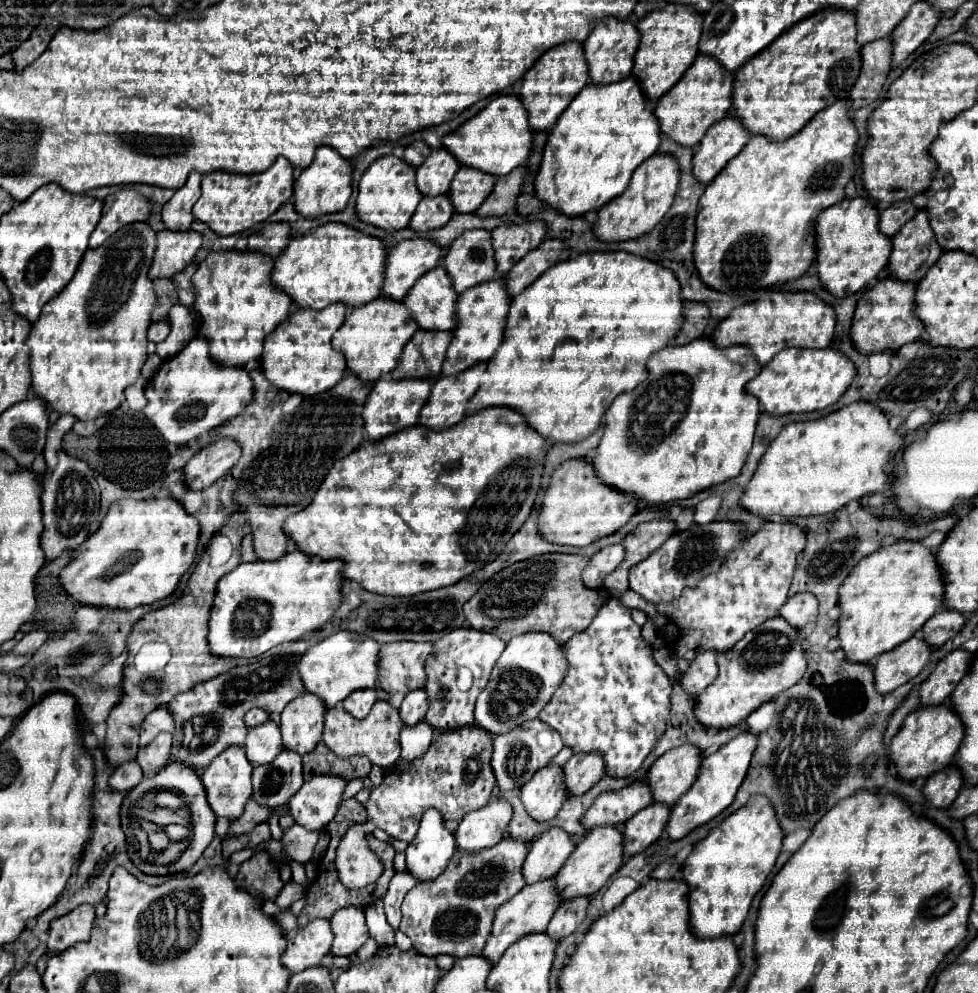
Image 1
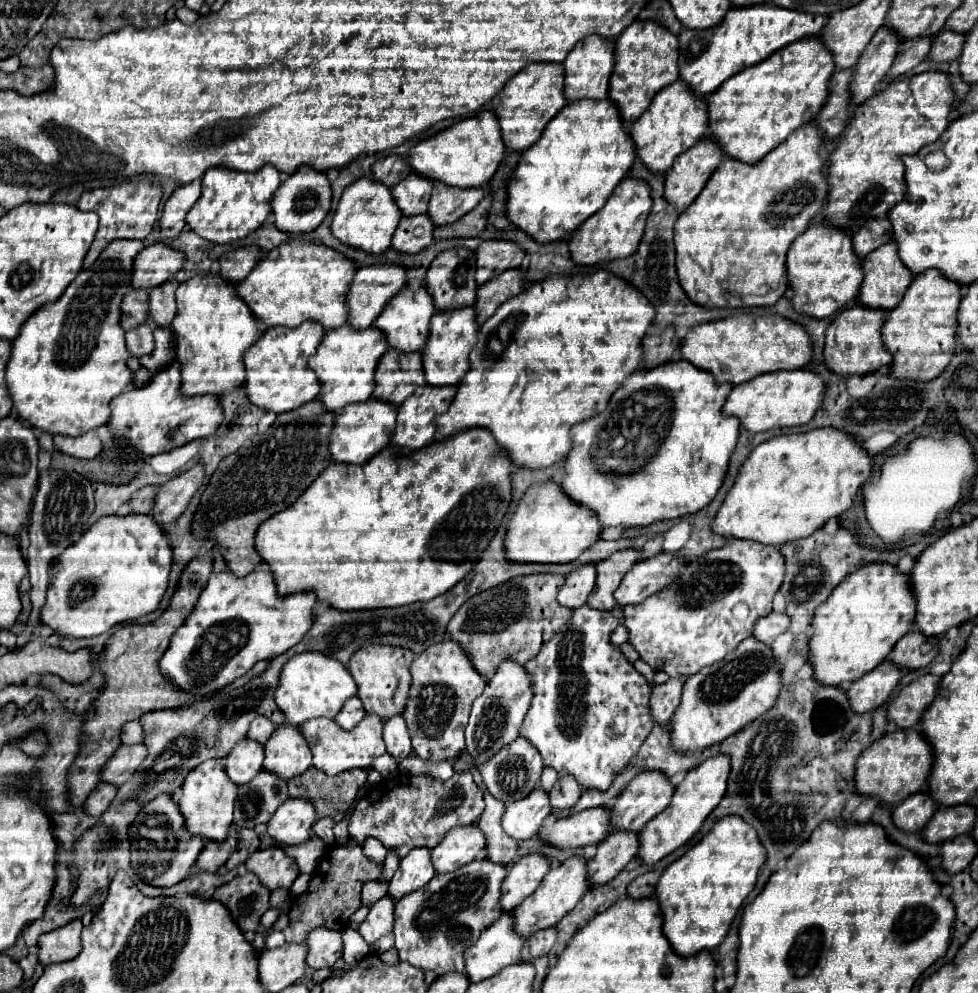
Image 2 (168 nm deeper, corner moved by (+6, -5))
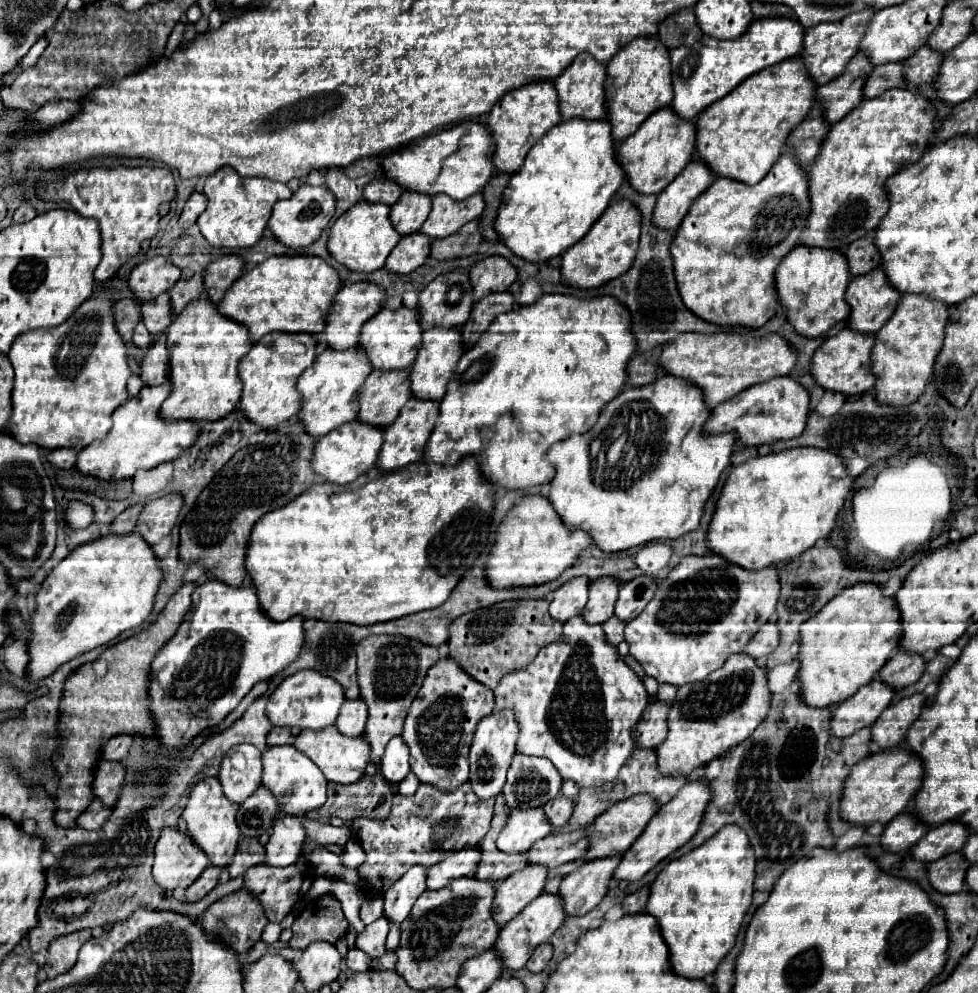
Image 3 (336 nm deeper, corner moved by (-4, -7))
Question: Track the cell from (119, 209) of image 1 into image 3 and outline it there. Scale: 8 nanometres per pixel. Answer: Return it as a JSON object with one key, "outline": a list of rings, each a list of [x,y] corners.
{"outline":[[[96,167],[96,169],[80,169],[76,175],[66,177],[64,181],[56,183],[36,183],[38,195],[44,201],[68,201],[82,217],[92,217],[100,221],[102,233],[102,261],[94,271],[96,281],[106,281],[116,275],[116,271],[126,263],[128,257],[134,257],[140,251],[142,241],[152,239],[158,233],[160,223],[160,205],[170,203],[176,197],[176,183],[174,175],[166,167]]]}

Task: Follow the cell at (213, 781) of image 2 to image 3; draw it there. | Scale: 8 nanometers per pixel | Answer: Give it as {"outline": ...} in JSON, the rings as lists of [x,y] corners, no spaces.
{"outline":[[[204,777],[202,781],[198,781],[192,787],[190,793],[190,801],[182,813],[182,819],[186,821],[186,829],[188,835],[192,837],[192,841],[204,849],[210,857],[212,865],[230,865],[232,857],[236,853],[236,845],[238,845],[238,823],[236,823],[236,811],[240,809],[240,805],[230,803],[230,799],[224,795],[222,787],[220,787],[220,779],[218,777]]]}

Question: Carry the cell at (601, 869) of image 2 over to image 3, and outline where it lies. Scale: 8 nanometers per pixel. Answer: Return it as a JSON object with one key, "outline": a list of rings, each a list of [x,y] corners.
{"outline":[[[612,855],[612,859],[596,859],[564,877],[558,893],[564,899],[568,915],[584,915],[604,899],[620,861],[622,855]]]}

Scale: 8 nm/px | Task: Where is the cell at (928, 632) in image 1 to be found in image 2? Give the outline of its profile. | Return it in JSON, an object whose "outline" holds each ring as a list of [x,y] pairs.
{"outline":[[[910,631],[906,633],[892,649],[892,653],[888,655],[888,661],[898,665],[898,669],[902,671],[914,671],[920,667],[926,667],[932,663],[932,659],[938,653],[938,643],[932,637],[924,637],[922,633]]]}

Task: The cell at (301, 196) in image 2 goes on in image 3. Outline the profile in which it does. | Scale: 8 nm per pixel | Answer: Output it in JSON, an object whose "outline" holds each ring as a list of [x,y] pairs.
{"outline":[[[302,185],[290,199],[278,201],[274,205],[268,227],[272,229],[272,233],[278,241],[282,241],[284,245],[288,245],[292,249],[300,249],[300,247],[312,245],[322,235],[322,231],[326,229],[334,211],[336,211],[336,197],[332,195],[332,191],[328,191],[328,187]]]}

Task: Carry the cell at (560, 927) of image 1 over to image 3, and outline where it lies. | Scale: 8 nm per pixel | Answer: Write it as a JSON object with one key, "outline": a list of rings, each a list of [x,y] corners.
{"outline":[[[542,943],[540,947],[536,947],[536,951],[532,953],[532,957],[530,957],[530,961],[526,963],[526,967],[528,967],[530,971],[534,971],[534,973],[544,971],[546,965],[548,965],[548,961],[550,961],[550,957],[552,957],[552,945],[550,945],[550,943]]]}

